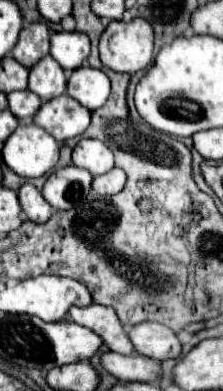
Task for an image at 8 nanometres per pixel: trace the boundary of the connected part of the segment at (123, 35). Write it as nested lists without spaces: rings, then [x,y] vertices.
[[[137,17],[129,23],[111,21],[99,41],[99,53],[105,67],[117,73],[137,73],[151,65],[155,49],[153,27]]]

